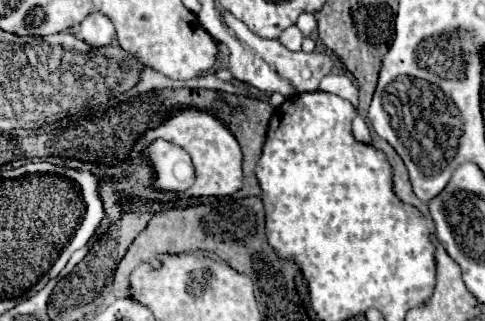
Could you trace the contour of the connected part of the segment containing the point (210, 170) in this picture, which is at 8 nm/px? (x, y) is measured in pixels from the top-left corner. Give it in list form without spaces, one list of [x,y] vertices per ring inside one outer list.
[[[180,107],[174,109],[154,131],[144,133],[144,137],[134,145],[138,151],[144,149],[152,139],[166,139],[170,143],[180,145],[186,149],[194,161],[196,167],[196,181],[194,185],[182,193],[180,197],[226,197],[234,195],[242,189],[242,151],[236,141],[236,137],[230,133],[230,129],[212,113],[198,109],[198,107]]]

